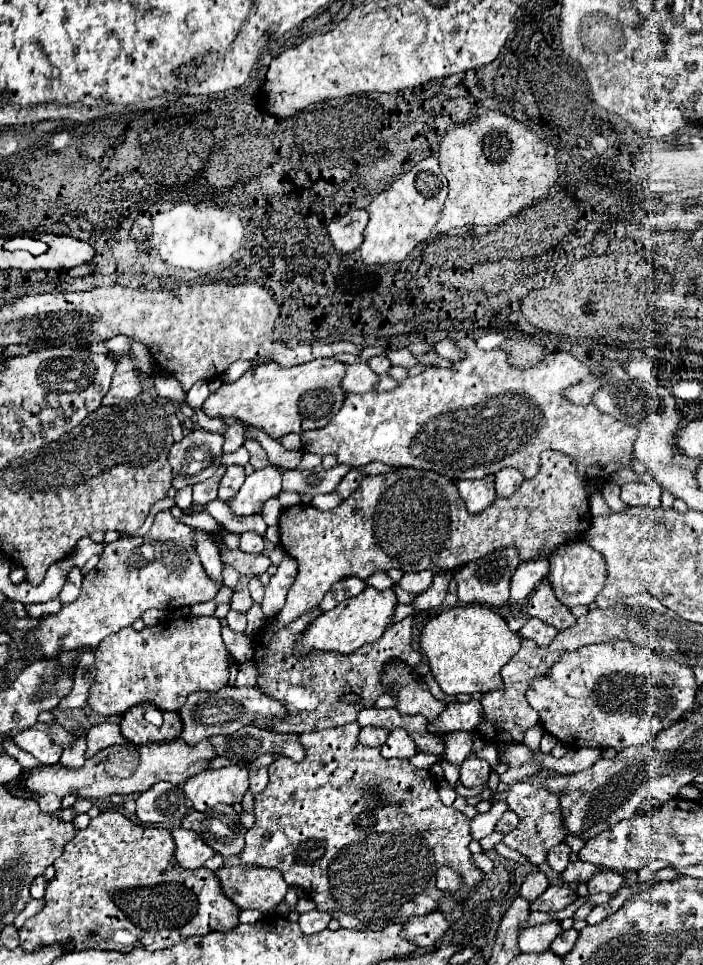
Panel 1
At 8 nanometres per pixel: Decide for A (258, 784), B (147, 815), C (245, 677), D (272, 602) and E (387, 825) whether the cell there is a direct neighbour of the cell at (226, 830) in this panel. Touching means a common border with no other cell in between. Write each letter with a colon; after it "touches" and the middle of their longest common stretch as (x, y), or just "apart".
A: apart
B: touches (184, 817)
C: apart
D: apart
E: touches (244, 844)

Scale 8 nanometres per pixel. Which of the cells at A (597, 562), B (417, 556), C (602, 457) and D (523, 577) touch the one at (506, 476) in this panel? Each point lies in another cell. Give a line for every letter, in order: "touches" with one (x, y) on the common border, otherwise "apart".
A: apart
B: touches (512, 492)
C: touches (512, 467)
D: apart

